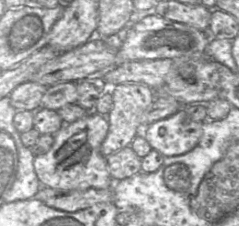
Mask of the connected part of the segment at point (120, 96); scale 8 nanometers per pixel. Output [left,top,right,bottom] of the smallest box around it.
[101,83,155,157]

